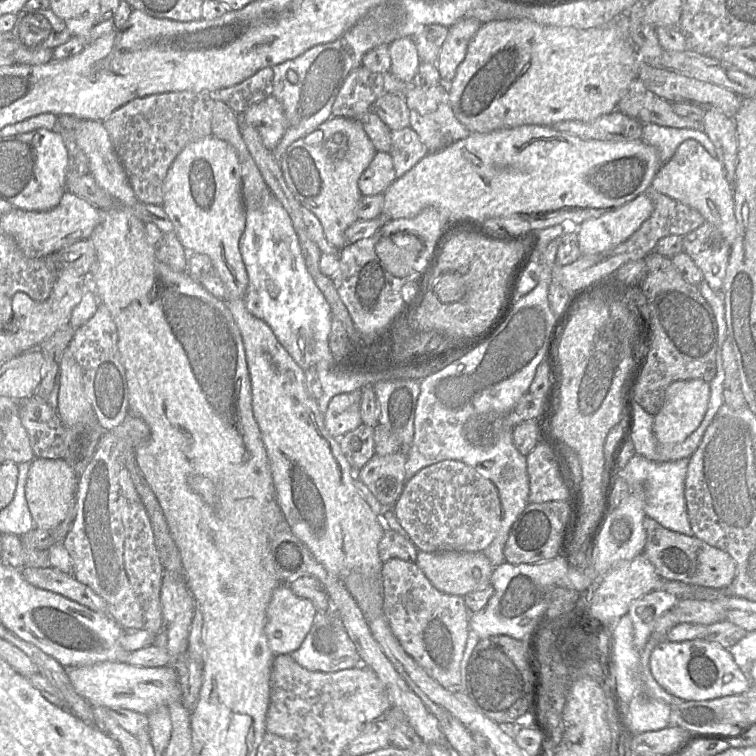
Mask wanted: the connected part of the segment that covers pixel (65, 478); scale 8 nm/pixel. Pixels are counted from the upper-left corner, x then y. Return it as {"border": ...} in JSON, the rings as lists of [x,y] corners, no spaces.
{"border":[[[34,458],[31,461],[25,497],[34,526],[45,530],[53,529],[66,518],[75,497],[77,482],[77,474],[63,459]]]}

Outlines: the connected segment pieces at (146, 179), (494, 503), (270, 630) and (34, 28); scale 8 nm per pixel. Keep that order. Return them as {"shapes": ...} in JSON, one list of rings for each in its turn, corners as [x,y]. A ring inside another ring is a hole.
{"shapes":[[[[209,92],[155,94],[126,103],[103,121],[138,201],[162,207],[163,183],[175,158],[188,144],[212,135],[215,102]]],[[[456,460],[441,461],[419,470],[405,483],[393,512],[406,535],[423,552],[482,552],[496,538],[502,520],[496,486]]],[[[280,584],[273,592],[266,611],[265,634],[274,655],[289,654],[297,650],[311,629],[316,609],[307,600],[298,597],[287,584]]],[[[22,9],[6,39],[12,39],[21,48],[38,51],[55,49],[72,38],[65,22],[51,9]]]]}

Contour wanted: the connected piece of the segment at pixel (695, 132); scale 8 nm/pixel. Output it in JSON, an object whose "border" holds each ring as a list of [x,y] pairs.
{"border":[[[644,124],[642,140],[654,147],[661,165],[667,163],[677,148],[686,140],[699,142],[708,153],[716,157],[716,149],[703,129],[684,129],[661,126],[658,124]]]}

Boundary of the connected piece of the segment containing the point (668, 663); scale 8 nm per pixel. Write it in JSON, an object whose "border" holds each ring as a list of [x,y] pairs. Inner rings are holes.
{"border":[[[704,638],[682,642],[661,641],[649,655],[649,669],[664,690],[684,701],[745,694],[751,687],[750,679],[739,668],[729,649]]]}

